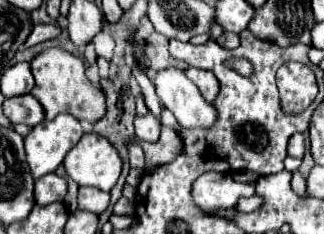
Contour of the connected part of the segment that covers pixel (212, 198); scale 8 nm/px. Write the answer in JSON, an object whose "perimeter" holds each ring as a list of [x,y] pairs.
{"perimeter":[[[205,172],[193,184],[193,200],[203,210],[229,210],[235,208],[241,198],[255,194],[251,184],[235,182],[231,174]]]}

